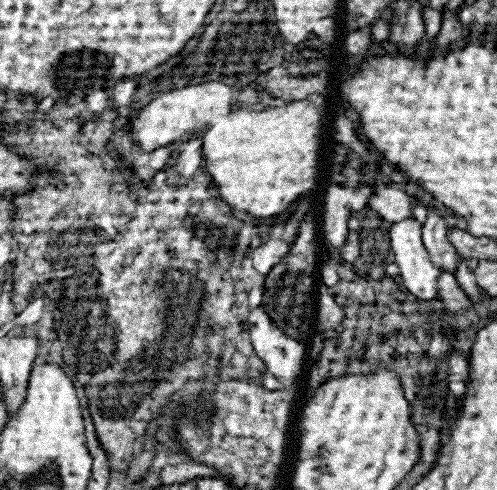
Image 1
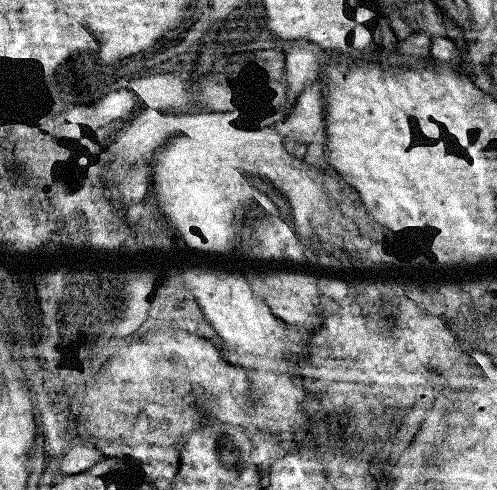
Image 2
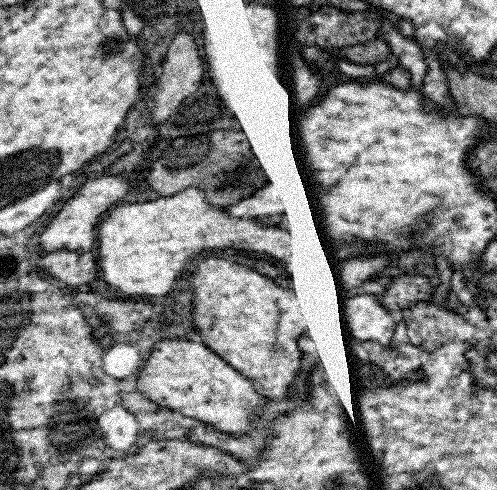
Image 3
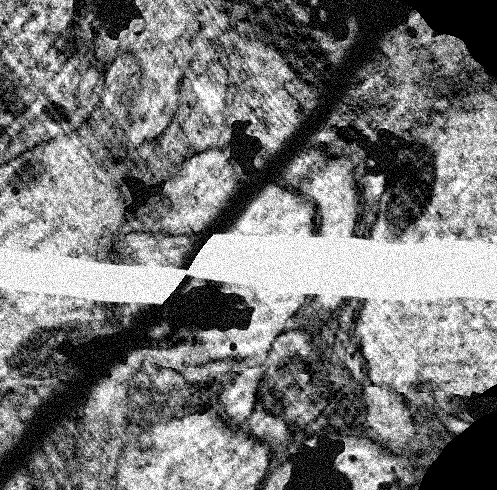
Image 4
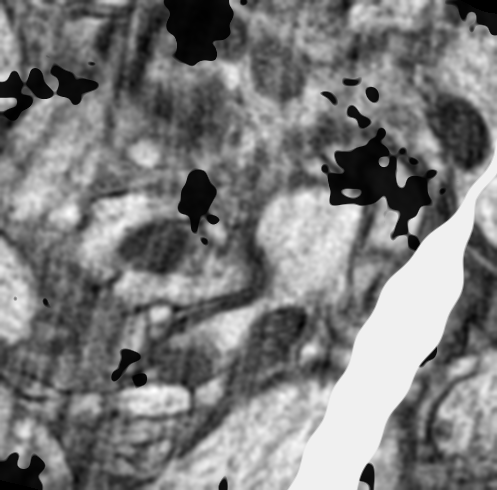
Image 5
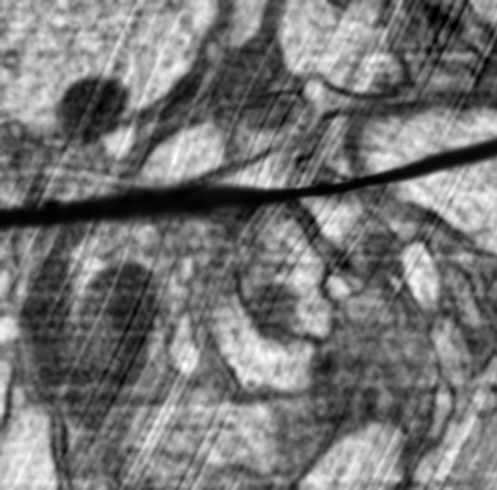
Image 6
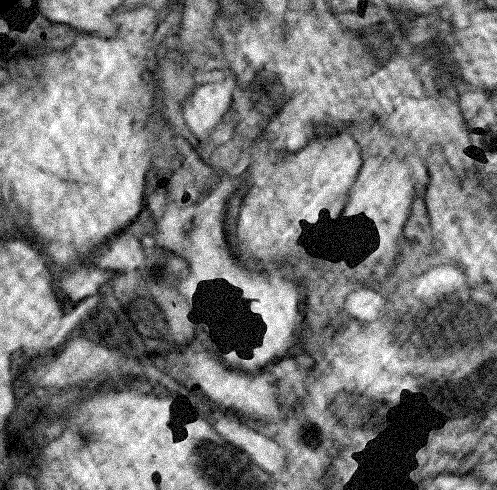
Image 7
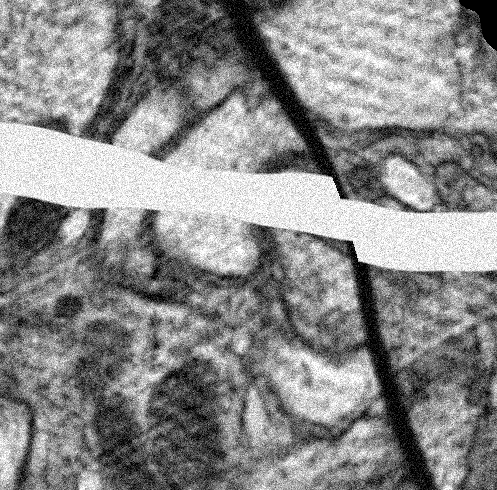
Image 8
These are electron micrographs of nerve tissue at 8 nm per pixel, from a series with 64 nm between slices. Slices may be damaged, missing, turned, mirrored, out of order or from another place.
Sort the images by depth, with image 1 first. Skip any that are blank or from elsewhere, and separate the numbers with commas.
1, 5, 6, 8, 2, 7, 3, 4

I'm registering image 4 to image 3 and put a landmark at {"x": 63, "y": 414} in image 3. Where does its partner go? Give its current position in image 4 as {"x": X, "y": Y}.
{"x": 250, "y": 90}

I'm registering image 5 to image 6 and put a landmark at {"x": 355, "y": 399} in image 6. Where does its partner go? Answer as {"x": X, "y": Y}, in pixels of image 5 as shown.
{"x": 55, "y": 303}

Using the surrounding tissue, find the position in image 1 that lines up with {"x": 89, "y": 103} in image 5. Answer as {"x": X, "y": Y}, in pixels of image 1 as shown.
{"x": 184, "y": 405}

